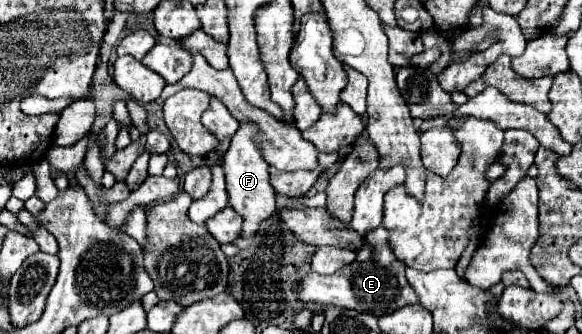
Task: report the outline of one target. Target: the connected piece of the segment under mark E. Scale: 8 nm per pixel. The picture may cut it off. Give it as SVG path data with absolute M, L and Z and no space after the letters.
M379 225L377 229L367 231L367 245L357 251L357 259L333 275L319 275L309 271L295 285L295 293L301 301L315 301L321 305L337 305L345 309L355 309L361 313L371 313L375 317L389 315L407 303L419 303L415 291L405 279L405 263L397 259L389 245L389 231Z

